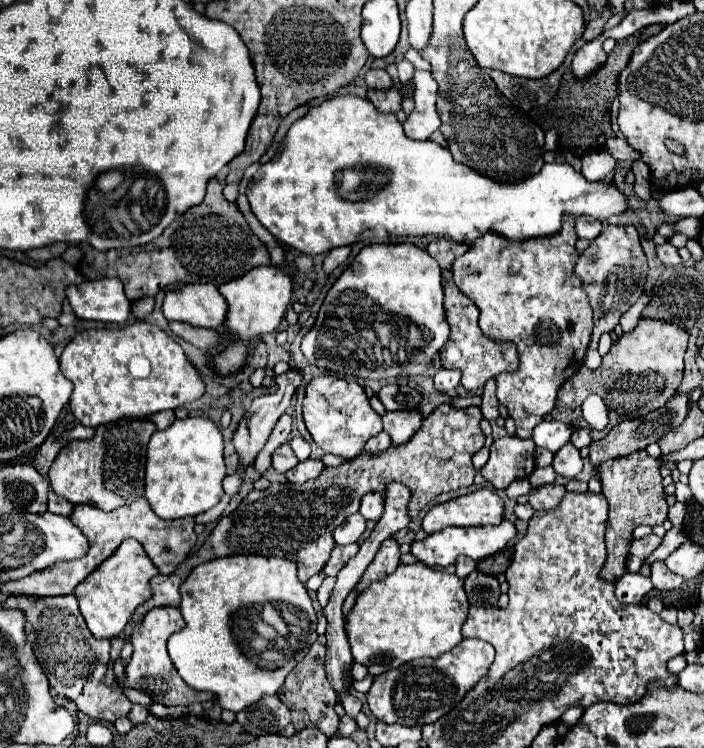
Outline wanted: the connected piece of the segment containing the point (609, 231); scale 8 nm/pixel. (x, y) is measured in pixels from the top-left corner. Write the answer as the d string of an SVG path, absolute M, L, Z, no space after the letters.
M604 226L598 238L580 254L574 274L582 280L582 288L588 294L590 306L594 310L594 332L596 342L600 334L612 332L620 322L620 316L644 294L644 284L648 278L648 262L640 246L640 238L634 226Z

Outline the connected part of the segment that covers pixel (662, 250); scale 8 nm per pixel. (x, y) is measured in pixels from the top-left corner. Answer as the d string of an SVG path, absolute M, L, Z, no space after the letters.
M664 242L662 246L656 246L656 254L662 260L662 264L666 264L666 266L680 266L682 264L678 250L668 242Z

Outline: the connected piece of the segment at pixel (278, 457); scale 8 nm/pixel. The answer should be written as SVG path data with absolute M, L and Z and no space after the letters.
M288 442L282 444L282 446L274 452L274 456L272 456L272 468L278 470L278 472L288 472L288 470L292 470L296 464L298 464L298 458L296 458L296 454L294 454L294 450L290 448Z

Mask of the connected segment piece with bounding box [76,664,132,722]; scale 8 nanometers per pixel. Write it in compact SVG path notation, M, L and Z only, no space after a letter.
M96 666L92 678L88 678L82 694L76 698L76 706L80 712L98 722L116 722L120 716L126 716L130 712L132 702L122 694L122 686L116 682L110 686L102 684L106 670L108 666Z

